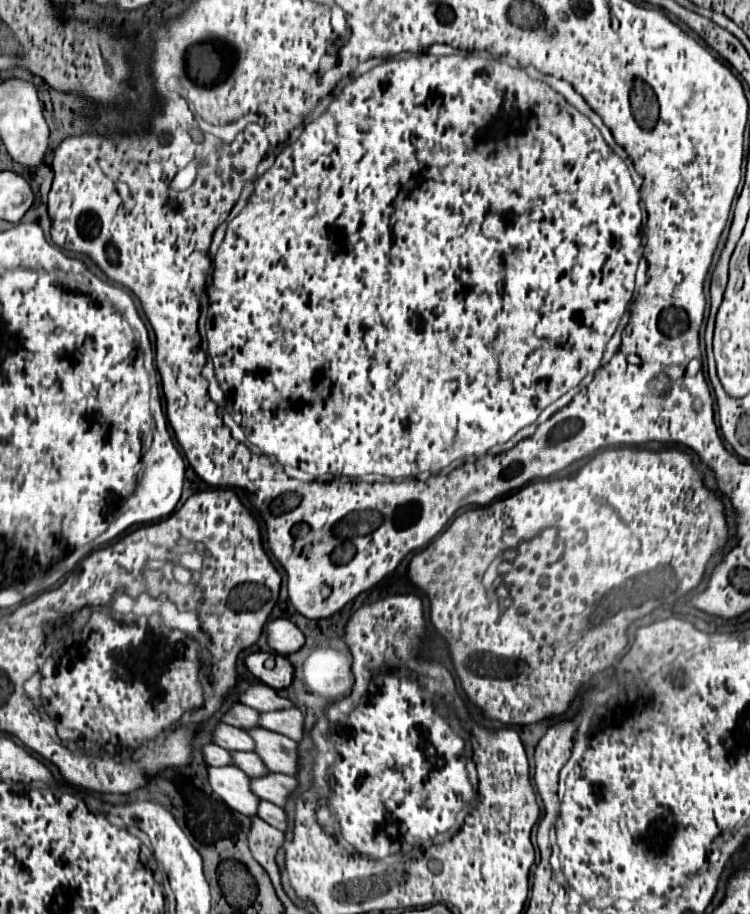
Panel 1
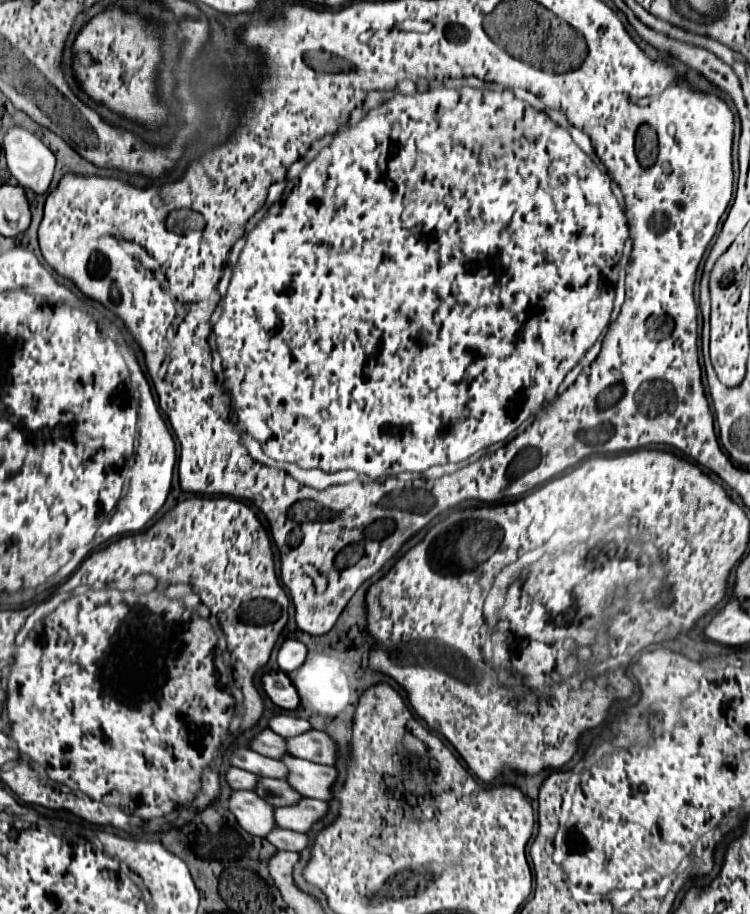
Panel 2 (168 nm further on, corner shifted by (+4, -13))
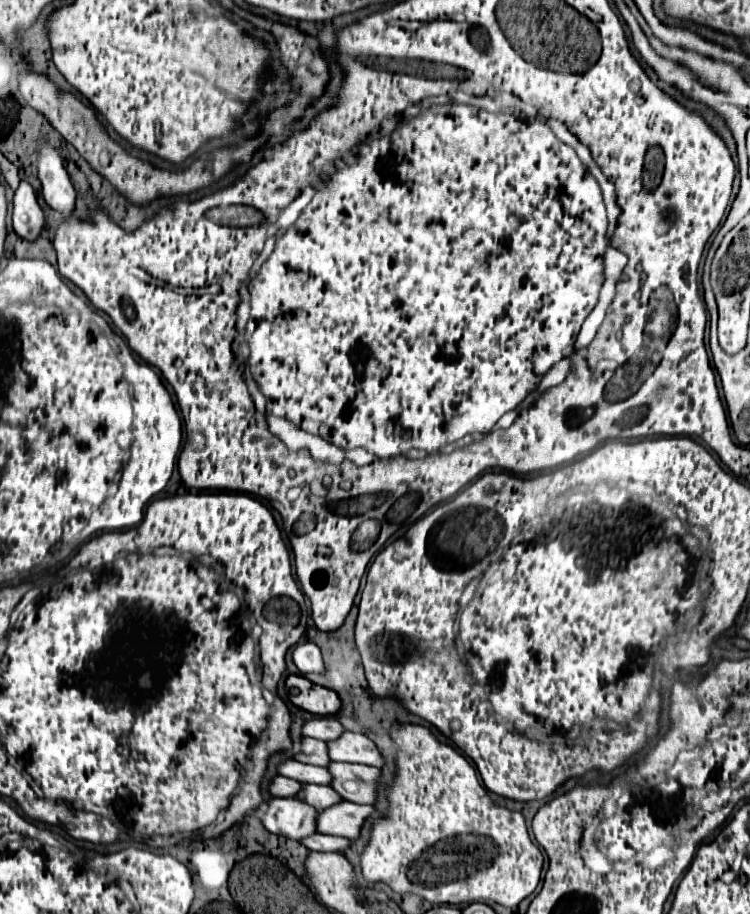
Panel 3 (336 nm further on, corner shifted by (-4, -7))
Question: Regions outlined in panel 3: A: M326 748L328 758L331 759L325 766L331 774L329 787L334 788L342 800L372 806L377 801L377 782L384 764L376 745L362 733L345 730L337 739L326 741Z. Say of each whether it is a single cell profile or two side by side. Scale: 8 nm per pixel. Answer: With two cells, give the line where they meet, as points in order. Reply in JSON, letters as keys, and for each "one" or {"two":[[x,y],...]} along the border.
{"A":{"two":[[330,760],[362,763],[379,768]]}}

